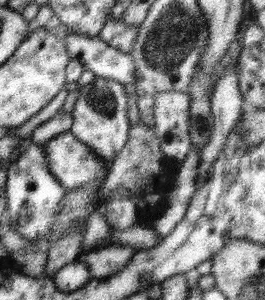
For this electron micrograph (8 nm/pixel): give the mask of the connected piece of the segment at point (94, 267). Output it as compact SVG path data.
M109 245L99 250L84 253L83 256L78 255L76 261L83 263L89 269L92 278L105 278L121 272L135 253L135 247L129 245Z

